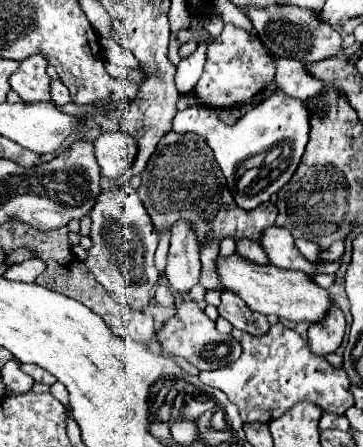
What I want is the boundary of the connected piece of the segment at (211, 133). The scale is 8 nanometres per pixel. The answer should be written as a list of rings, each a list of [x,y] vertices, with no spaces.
[[[275,90],[273,96],[259,102],[253,110],[247,110],[233,126],[221,122],[215,110],[207,110],[199,104],[177,112],[173,130],[179,134],[195,132],[207,138],[235,202],[245,210],[253,210],[269,202],[269,198],[277,194],[297,170],[309,140],[309,110],[301,100]]]

